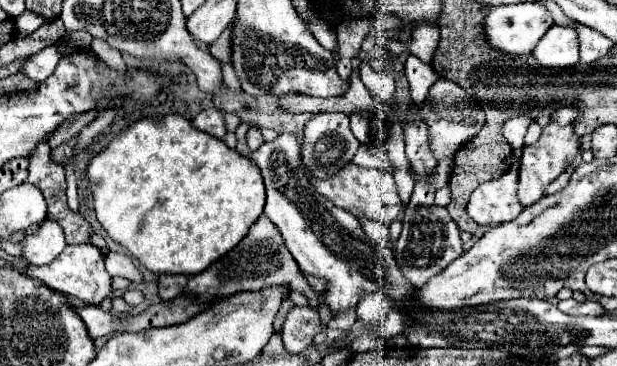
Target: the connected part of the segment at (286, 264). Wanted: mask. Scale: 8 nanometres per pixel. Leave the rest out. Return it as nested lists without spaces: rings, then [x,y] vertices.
[[[260,215],[258,221],[250,227],[250,233],[230,253],[226,253],[222,259],[210,265],[208,271],[200,275],[192,275],[188,279],[186,293],[196,293],[202,299],[210,299],[212,295],[234,295],[238,291],[258,291],[258,289],[284,285],[284,283],[290,285],[294,291],[304,293],[308,297],[308,303],[316,307],[316,291],[300,275],[298,263],[288,253],[280,231],[266,215]]]

